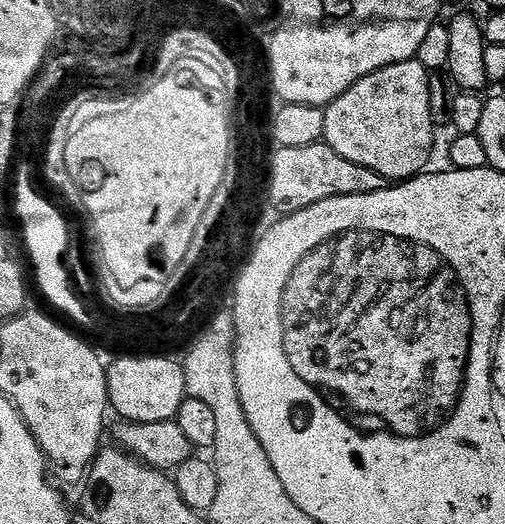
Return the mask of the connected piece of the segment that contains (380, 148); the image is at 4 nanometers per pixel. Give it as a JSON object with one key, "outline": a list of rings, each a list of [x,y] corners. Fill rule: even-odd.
{"outline":[[[416,59],[395,63],[359,79],[324,110],[324,144],[393,183],[418,176],[433,149],[435,126],[427,103],[429,74]]]}

